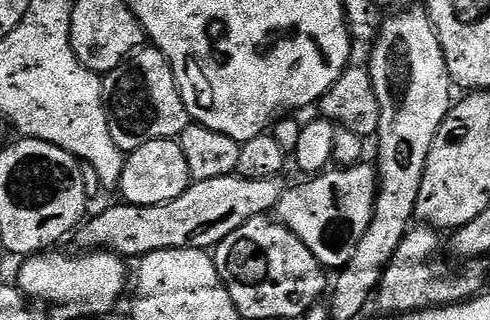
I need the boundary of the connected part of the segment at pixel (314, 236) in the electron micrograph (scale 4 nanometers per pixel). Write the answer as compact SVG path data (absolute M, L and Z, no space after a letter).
M367 165L331 168L308 177L300 186L284 189L275 206L278 221L288 226L328 271L338 272L353 260L353 252L373 220L379 175L374 165Z

